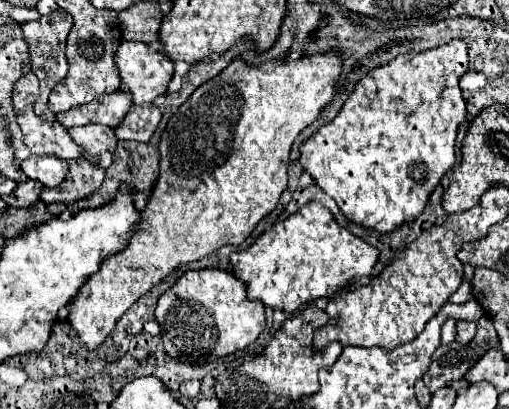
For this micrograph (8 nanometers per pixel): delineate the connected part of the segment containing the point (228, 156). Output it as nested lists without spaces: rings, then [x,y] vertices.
[[[333,52],[323,56],[303,56],[293,62],[265,62],[259,68],[235,60],[219,76],[199,86],[191,98],[181,104],[161,136],[161,174],[143,210],[139,230],[131,236],[125,250],[109,256],[101,264],[99,272],[85,282],[81,294],[77,294],[69,304],[67,320],[89,350],[97,350],[115,330],[119,318],[181,264],[201,260],[225,244],[241,244],[251,230],[273,212],[287,188],[291,144],[333,98],[339,72],[341,62]]]

